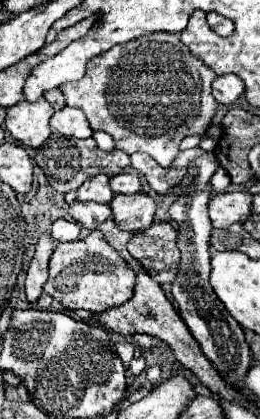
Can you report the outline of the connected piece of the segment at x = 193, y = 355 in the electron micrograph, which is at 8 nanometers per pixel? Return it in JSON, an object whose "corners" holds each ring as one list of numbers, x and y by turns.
{"corners":[[139,271,139,273,137,273,135,295,133,295,123,307,113,307,111,311,101,313,97,321,99,321,99,325,103,325,105,329,109,329,109,331,113,331,113,333,127,335,127,329,133,327,135,333,147,333,147,335,153,335,153,337,165,341,165,343,171,347,171,351,175,353,177,361,179,361,183,367,191,369,205,387,209,387,213,393,223,395,225,399,231,399,231,401,235,401,235,403,241,403,239,395,235,395,235,391,231,391,231,387,227,387,227,383,223,383,223,379,219,379,217,371,207,363,207,359,205,359,205,355,199,351,199,345,195,343,191,331,187,329,187,325,183,323,183,319,177,315,177,311,173,309,173,305,167,301,167,297,163,295,159,283,155,283,145,271]]}

